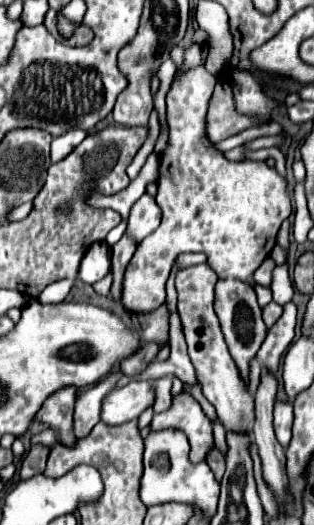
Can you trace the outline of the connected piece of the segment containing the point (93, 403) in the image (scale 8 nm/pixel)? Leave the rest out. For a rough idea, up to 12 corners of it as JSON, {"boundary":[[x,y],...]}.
{"boundary":[[114,371],[88,389],[74,411],[74,433],[84,439],[100,421],[98,407],[122,377]]}

